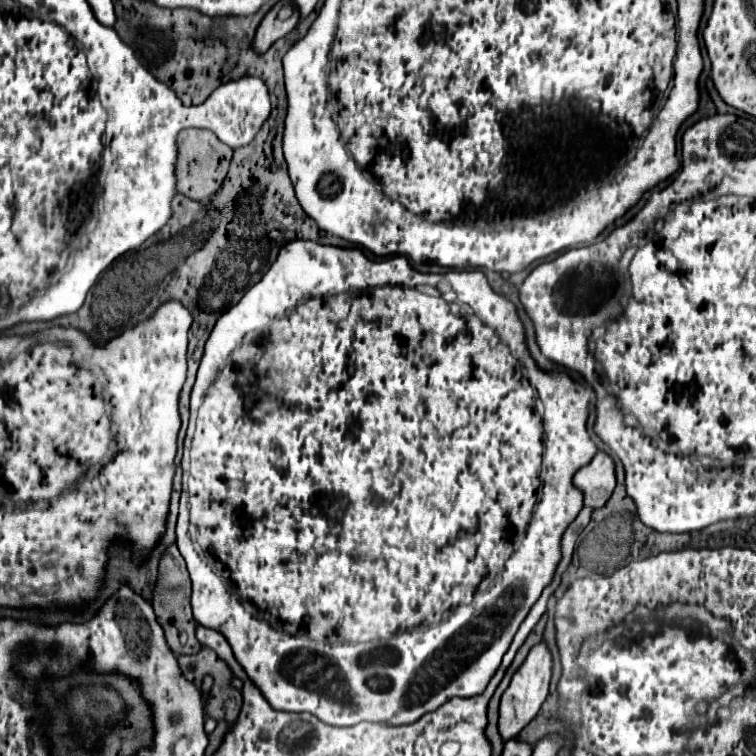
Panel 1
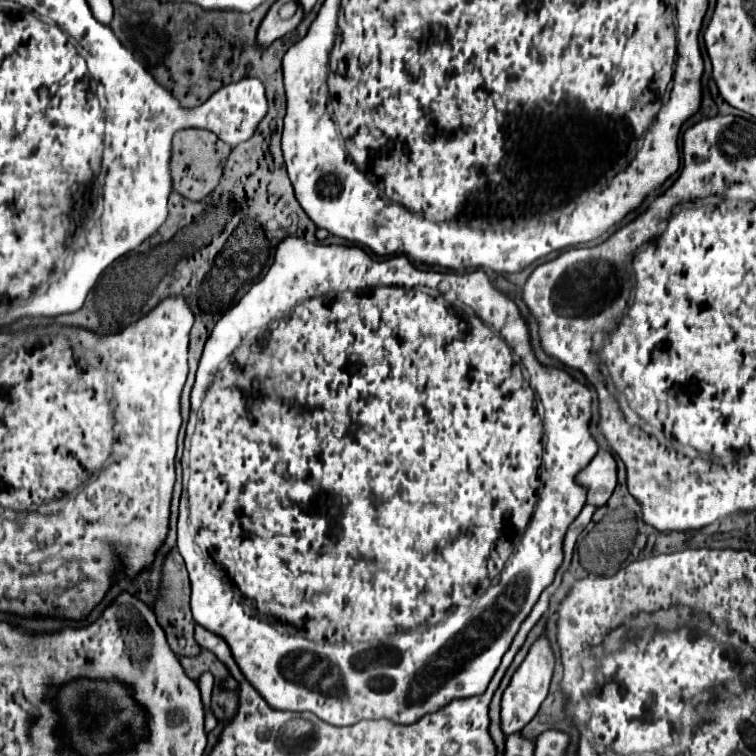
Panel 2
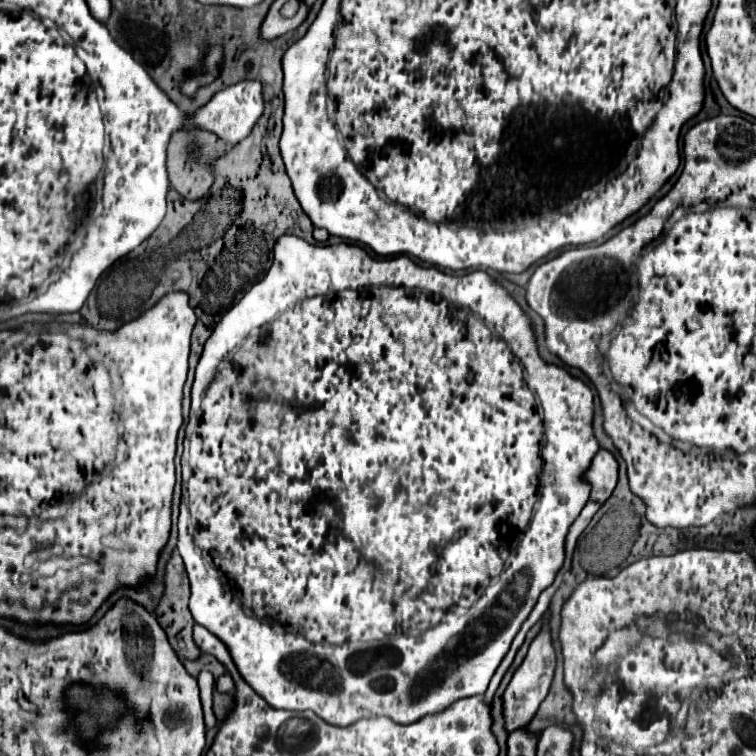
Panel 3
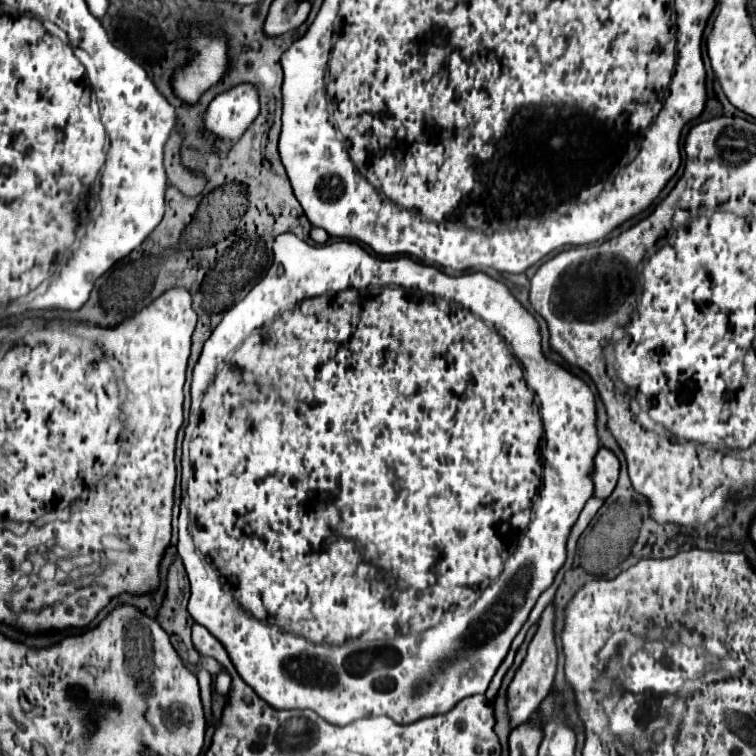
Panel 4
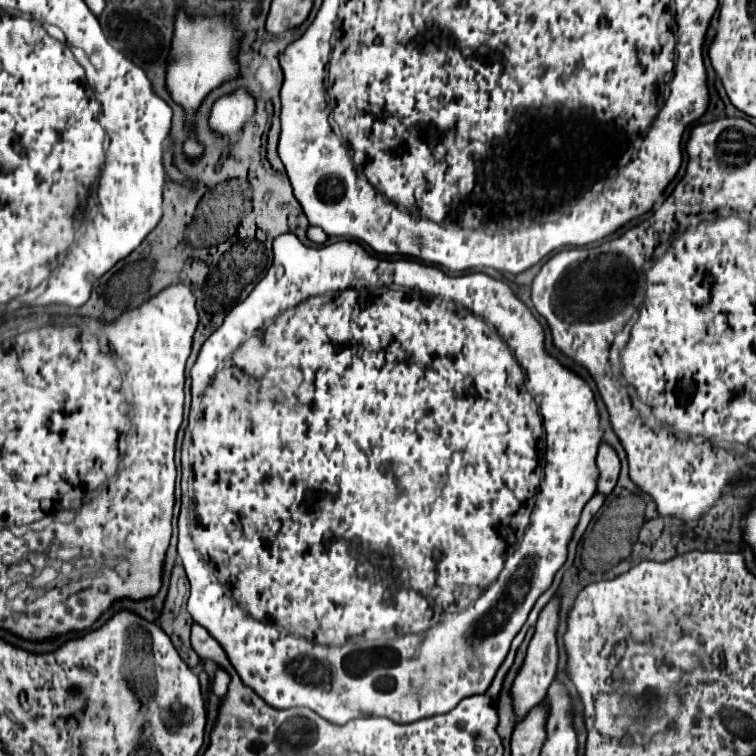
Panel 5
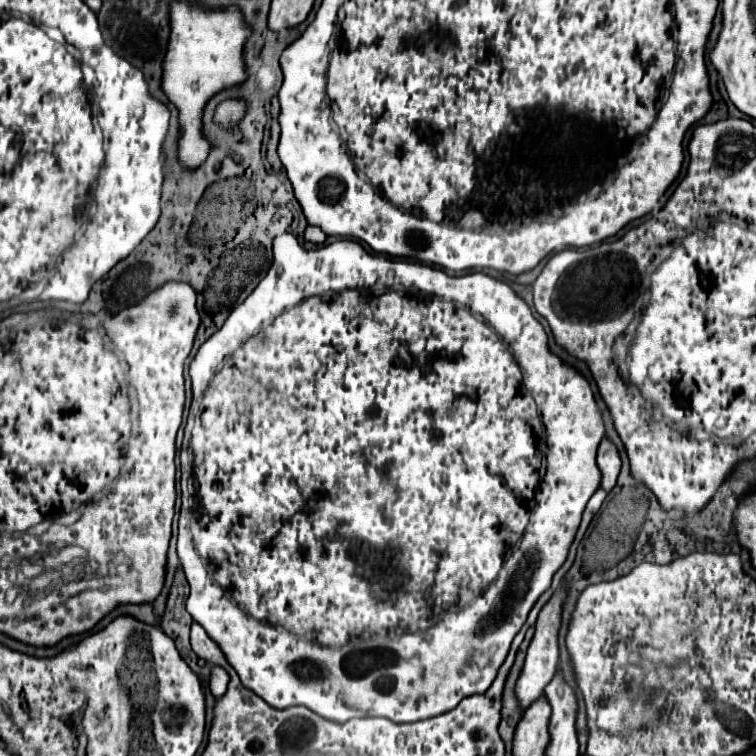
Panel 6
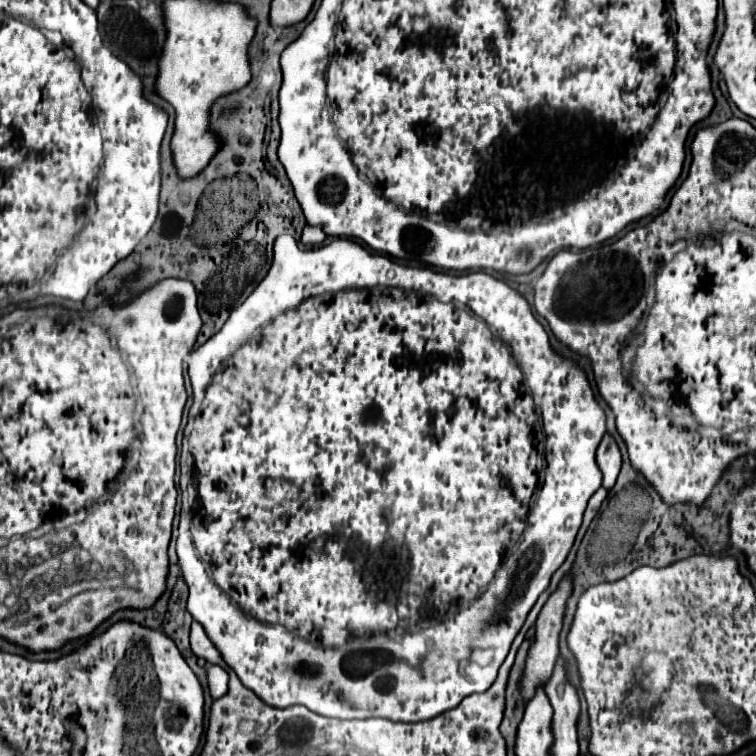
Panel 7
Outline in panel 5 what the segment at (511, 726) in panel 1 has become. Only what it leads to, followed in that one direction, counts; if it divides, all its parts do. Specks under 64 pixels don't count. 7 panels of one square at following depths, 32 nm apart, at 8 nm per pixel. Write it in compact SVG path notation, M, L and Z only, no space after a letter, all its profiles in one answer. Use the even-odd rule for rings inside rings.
M554 596L546 606L544 610L540 612L538 616L538 622L536 622L536 632L534 632L534 638L530 640L530 646L528 646L528 654L526 654L526 660L514 680L514 686L512 686L512 698L514 698L514 712L516 712L516 718L522 720L528 710L532 706L536 706L540 700L546 698L546 690L548 686L552 684L554 676L556 676L556 664L558 664L558 644L556 644L556 628L558 628L558 610L560 610L560 600L558 596Z

